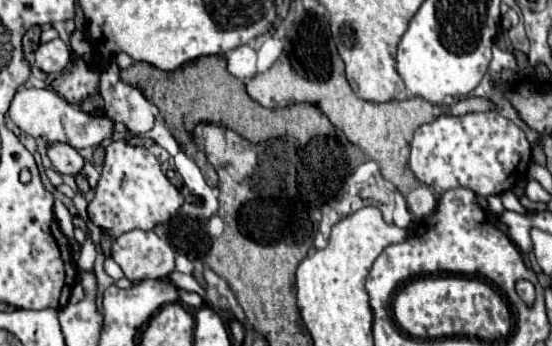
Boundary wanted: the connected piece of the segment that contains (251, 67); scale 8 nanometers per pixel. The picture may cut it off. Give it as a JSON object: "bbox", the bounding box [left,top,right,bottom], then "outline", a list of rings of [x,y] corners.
{"bbox":[226,38,262,86],"outline":[[[255,38],[246,44],[242,44],[242,46],[238,46],[238,48],[234,48],[226,56],[226,60],[228,60],[228,72],[232,76],[236,76],[236,78],[242,80],[245,86],[250,81],[250,78],[258,73],[257,51],[262,44]]]}

